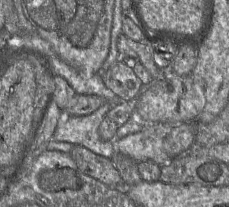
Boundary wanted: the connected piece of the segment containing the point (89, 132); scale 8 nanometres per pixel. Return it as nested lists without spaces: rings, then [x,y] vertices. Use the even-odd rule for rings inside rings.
[[[105,103],[89,115],[63,115],[52,139],[72,145],[81,145],[93,153],[111,160],[114,155],[113,141],[104,141],[99,135],[99,126],[110,109],[111,105]]]

